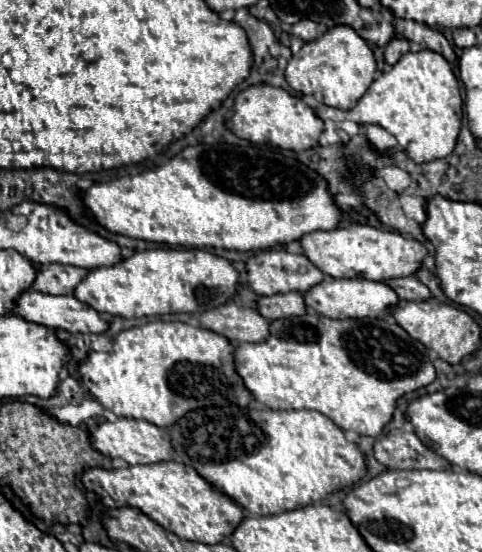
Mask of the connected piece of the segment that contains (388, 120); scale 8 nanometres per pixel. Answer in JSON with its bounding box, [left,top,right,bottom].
[338,49,462,163]

